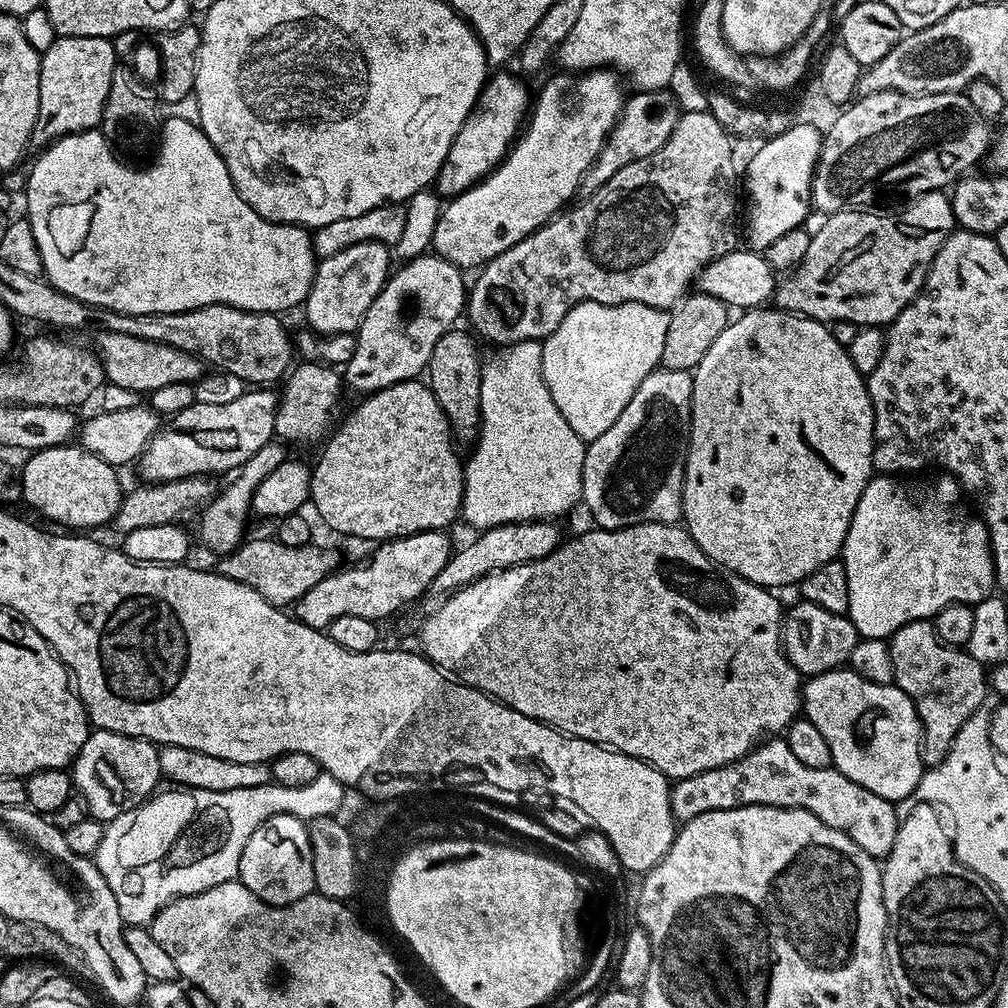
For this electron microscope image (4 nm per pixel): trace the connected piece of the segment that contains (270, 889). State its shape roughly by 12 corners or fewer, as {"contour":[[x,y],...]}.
{"contour":[[274,814],[250,834],[238,879],[267,904],[313,895],[307,823]]}

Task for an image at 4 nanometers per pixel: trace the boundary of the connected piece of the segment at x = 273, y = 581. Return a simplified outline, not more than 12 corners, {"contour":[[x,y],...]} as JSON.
{"contour":[[248,538],[221,576],[292,606],[341,567],[318,544]]}

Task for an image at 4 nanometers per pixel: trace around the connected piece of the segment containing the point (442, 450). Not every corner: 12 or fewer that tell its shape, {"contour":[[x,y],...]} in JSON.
{"contour":[[420,378],[327,437],[311,507],[356,540],[451,529],[464,464]]}

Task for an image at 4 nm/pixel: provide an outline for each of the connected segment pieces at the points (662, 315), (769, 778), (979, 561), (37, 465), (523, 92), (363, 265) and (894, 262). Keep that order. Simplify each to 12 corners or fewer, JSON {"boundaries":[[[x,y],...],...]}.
{"boundaries":[[[575,304],[542,372],[586,442],[659,367],[671,313]],[[787,739],[671,785],[683,822],[742,806],[801,808],[866,854],[894,846],[897,805]],[[956,477],[868,481],[848,621],[888,640],[996,587]],[[79,446],[22,464],[25,505],[68,530],[111,525],[113,465]],[[489,75],[434,188],[451,198],[507,156],[529,112],[518,77]],[[389,245],[323,257],[302,305],[321,338],[355,333],[390,276]],[[947,191],[833,212],[775,307],[887,326],[957,227]]]}

